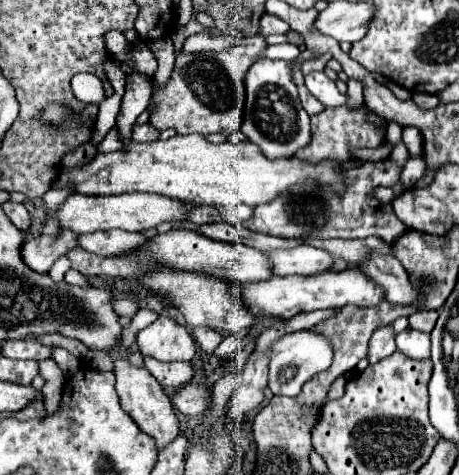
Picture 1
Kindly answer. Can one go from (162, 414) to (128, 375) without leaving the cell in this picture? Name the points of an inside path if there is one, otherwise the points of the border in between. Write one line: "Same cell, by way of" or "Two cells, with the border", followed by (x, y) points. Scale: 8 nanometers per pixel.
Same cell, by way of (145, 396)

